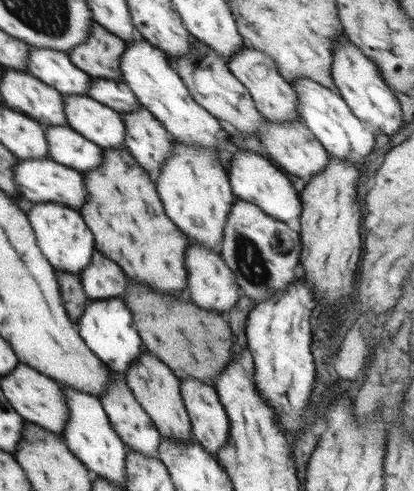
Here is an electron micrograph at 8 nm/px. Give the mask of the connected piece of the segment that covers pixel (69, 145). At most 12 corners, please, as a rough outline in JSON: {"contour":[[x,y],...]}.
{"contour":[[44,126],[49,158],[80,171],[103,148],[69,126]]}

